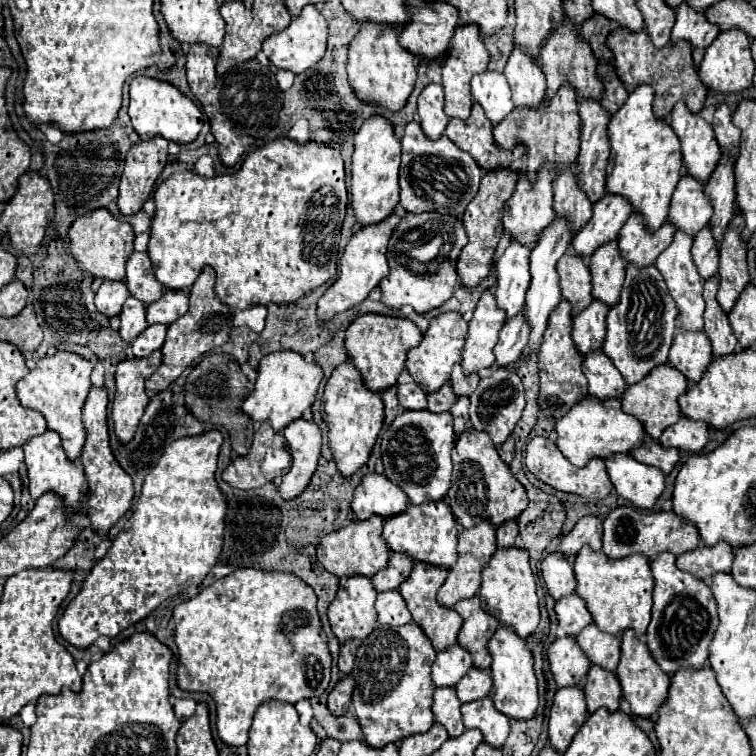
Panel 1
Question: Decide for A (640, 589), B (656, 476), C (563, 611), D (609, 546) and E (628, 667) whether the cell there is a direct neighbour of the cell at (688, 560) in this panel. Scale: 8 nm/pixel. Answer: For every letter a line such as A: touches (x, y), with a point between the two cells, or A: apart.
A: apart
B: apart
C: apart
D: touches (689, 551)
E: apart

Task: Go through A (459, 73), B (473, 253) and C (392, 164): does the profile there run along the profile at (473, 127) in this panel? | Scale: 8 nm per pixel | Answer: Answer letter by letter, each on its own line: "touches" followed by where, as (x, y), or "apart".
A: touches (468, 116)
B: touches (495, 169)
C: apart

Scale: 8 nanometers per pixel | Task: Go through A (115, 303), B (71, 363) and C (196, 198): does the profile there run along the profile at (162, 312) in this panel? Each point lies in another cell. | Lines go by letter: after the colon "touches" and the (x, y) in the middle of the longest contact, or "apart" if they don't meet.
A: apart
B: apart
C: touches (176, 290)

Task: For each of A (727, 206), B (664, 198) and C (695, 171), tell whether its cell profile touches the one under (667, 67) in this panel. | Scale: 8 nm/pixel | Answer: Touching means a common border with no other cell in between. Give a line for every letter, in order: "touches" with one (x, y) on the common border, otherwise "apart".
A: apart
B: touches (653, 100)
C: touches (685, 106)

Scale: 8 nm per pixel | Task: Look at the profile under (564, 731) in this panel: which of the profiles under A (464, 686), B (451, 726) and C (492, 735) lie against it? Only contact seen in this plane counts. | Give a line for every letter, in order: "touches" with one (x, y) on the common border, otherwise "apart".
A: apart
B: apart
C: apart

